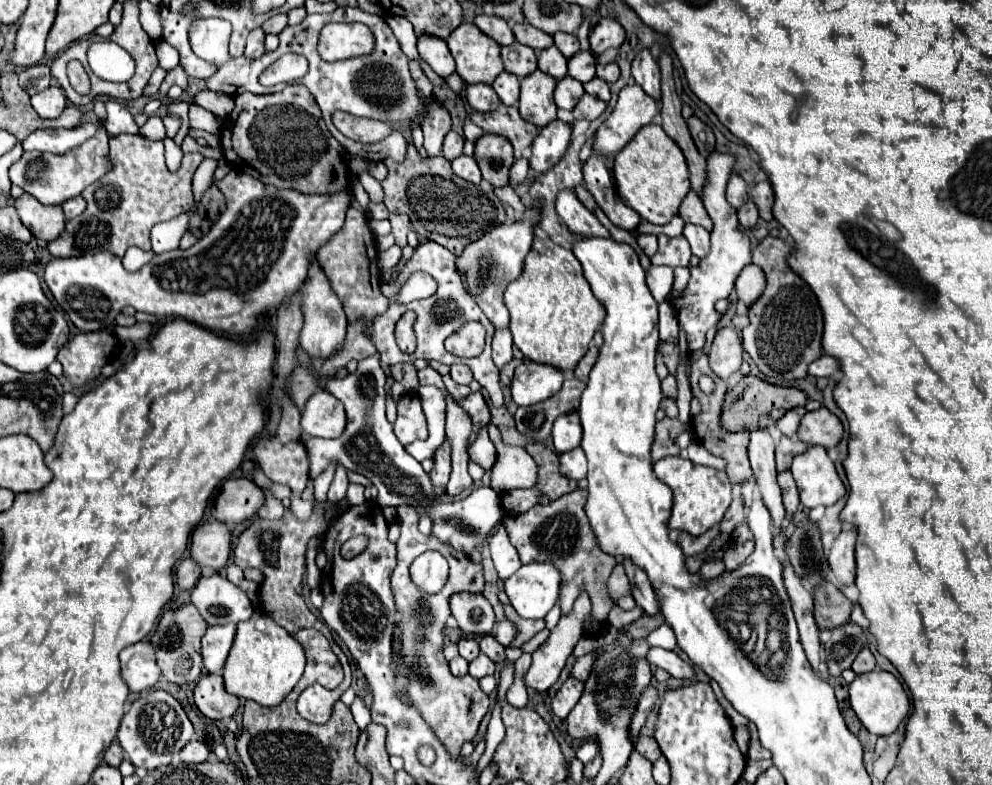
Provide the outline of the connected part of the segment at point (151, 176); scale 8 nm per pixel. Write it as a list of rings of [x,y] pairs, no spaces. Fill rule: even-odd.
[[[115,135],[109,141],[111,171],[99,181],[89,185],[81,197],[87,199],[87,209],[77,217],[67,221],[63,235],[49,243],[53,257],[71,257],[85,253],[111,251],[123,257],[129,247],[141,247],[151,251],[149,233],[155,223],[175,219],[193,207],[193,173],[203,161],[201,153],[183,155],[179,171],[171,173],[163,159],[163,141],[151,141],[141,135]]]

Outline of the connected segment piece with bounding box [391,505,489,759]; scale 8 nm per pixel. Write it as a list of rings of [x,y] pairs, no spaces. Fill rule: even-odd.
[[[401,505],[397,511],[397,517],[401,523],[401,537],[397,541],[399,563],[391,575],[391,589],[395,597],[395,607],[403,615],[403,621],[399,621],[399,629],[401,629],[401,641],[399,641],[401,643],[401,653],[399,653],[401,667],[399,669],[401,669],[401,675],[407,677],[407,685],[403,687],[403,693],[409,705],[413,705],[421,713],[425,723],[445,745],[451,759],[457,759],[461,755],[463,743],[473,741],[481,719],[489,711],[489,695],[479,687],[479,681],[473,679],[471,675],[453,677],[449,663],[443,657],[443,639],[445,639],[443,629],[445,629],[447,617],[451,615],[449,597],[453,593],[461,593],[461,591],[481,593],[483,591],[485,587],[483,563],[475,563],[467,555],[453,551],[453,547],[449,547],[447,543],[441,543],[439,539],[431,535],[423,535],[417,529],[419,515],[413,507]],[[421,551],[439,551],[441,555],[445,555],[451,567],[445,587],[435,595],[421,591],[409,577],[409,565],[413,557],[421,555]]]

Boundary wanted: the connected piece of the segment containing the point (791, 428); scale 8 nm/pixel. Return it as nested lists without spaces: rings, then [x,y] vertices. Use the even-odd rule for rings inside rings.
[[[795,407],[795,409],[787,411],[787,413],[783,415],[783,419],[779,419],[779,421],[777,421],[777,429],[779,429],[783,435],[787,435],[787,437],[797,435],[799,423],[801,423],[801,419],[803,419],[803,415],[805,415],[805,413],[807,413],[807,411],[805,411],[805,407]]]

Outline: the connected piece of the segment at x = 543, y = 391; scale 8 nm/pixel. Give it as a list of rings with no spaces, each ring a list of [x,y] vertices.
[[[521,363],[515,369],[511,395],[517,405],[535,405],[555,395],[563,385],[563,371],[545,363]]]

